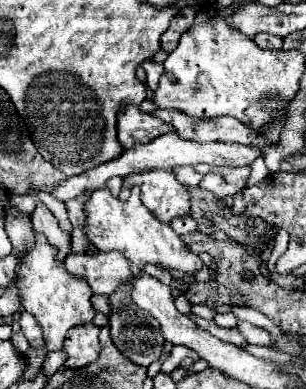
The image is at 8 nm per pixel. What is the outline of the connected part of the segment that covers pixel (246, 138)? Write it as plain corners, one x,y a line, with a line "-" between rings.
155,109
155,117
175,127
179,137
189,141
225,141
225,143
243,143
243,145
269,145
259,133
251,133
241,121
233,117
217,117
217,119
197,119
177,109

